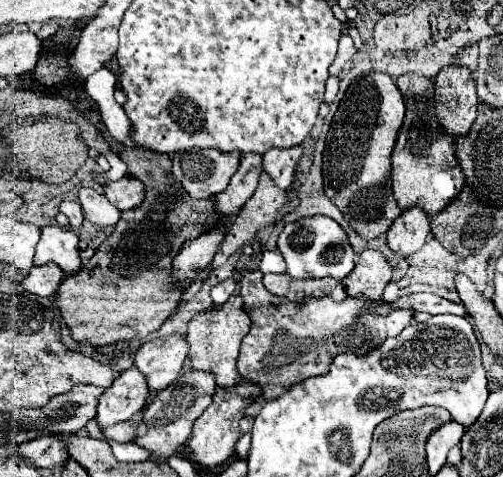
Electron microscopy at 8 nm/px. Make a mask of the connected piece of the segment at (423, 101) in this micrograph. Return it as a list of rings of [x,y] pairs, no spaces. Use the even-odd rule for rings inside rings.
[[[409,73],[397,79],[397,87],[405,97],[407,113],[393,151],[393,193],[401,209],[421,205],[429,215],[435,215],[459,195],[465,183],[465,175],[455,157],[455,135],[445,133],[437,119],[433,95],[435,79]]]

